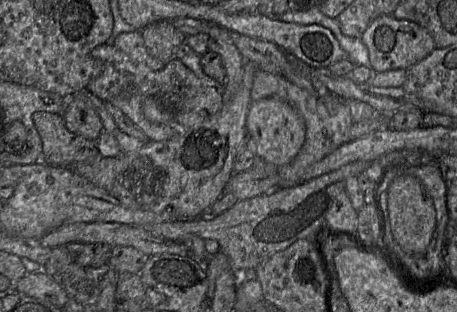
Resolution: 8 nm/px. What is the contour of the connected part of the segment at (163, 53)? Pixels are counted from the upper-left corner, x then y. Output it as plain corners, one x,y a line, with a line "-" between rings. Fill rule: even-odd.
169,20
151,23
141,29
141,34
148,52
164,63
174,58
176,49
186,37

